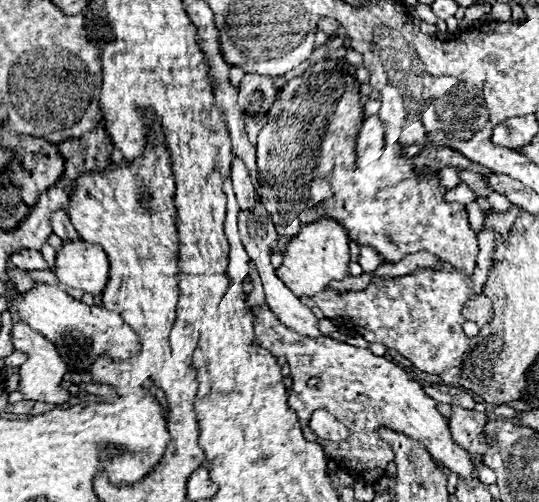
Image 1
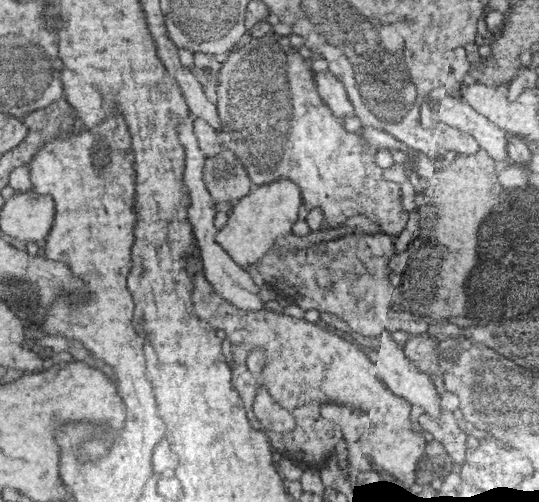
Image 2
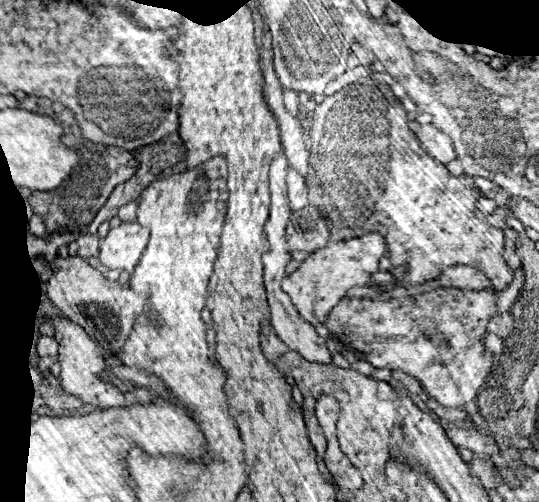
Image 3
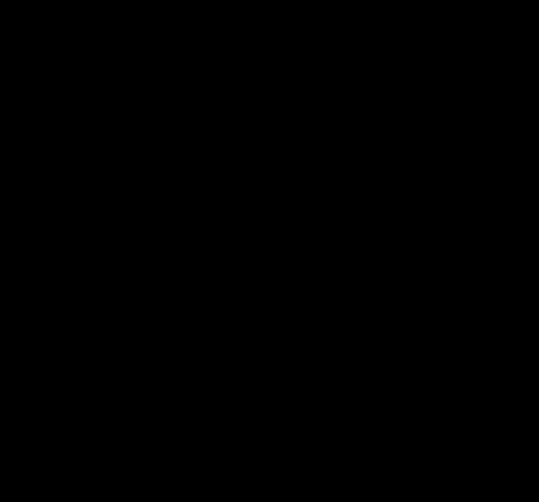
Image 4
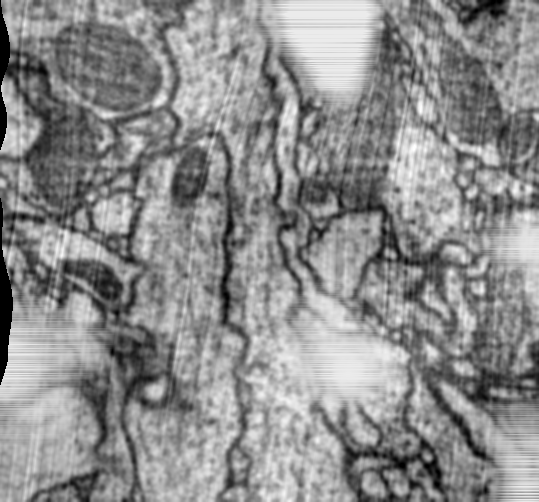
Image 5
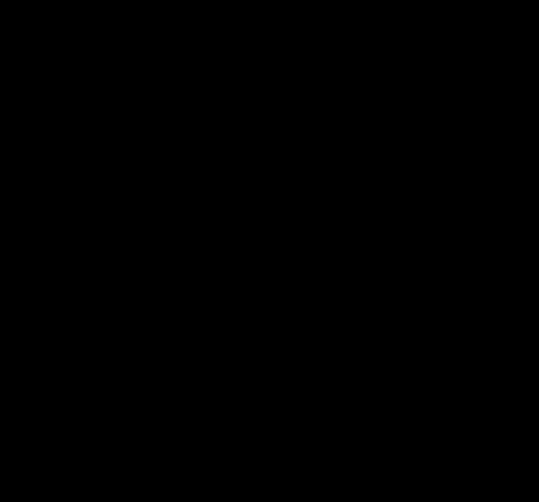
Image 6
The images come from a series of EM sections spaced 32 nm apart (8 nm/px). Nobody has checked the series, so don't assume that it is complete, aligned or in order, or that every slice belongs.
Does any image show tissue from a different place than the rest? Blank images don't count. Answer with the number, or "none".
none

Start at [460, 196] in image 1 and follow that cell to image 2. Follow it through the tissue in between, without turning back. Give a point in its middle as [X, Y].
[397, 173]

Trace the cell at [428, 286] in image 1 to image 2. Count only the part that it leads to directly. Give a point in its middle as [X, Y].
[350, 276]

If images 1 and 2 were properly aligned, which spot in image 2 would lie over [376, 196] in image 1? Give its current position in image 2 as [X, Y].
[329, 163]

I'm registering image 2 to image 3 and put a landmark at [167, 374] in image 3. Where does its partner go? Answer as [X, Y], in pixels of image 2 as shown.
[87, 340]

